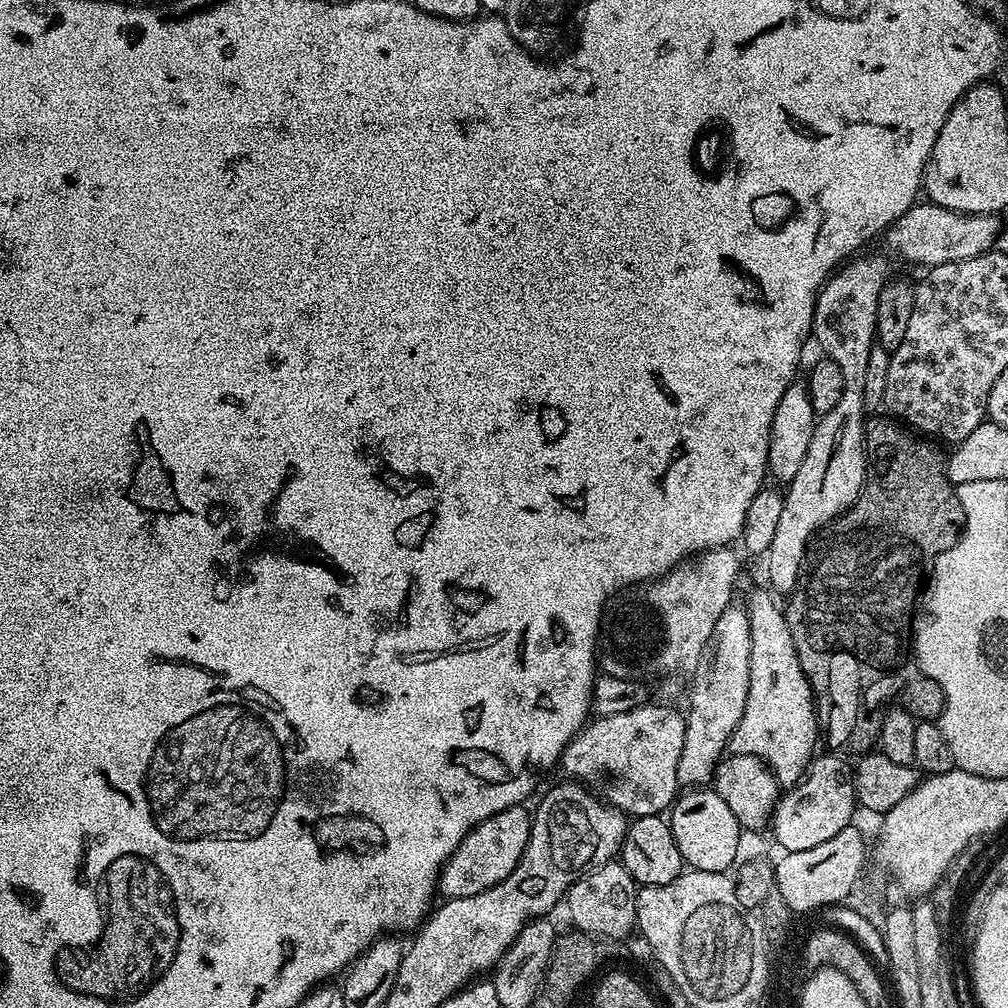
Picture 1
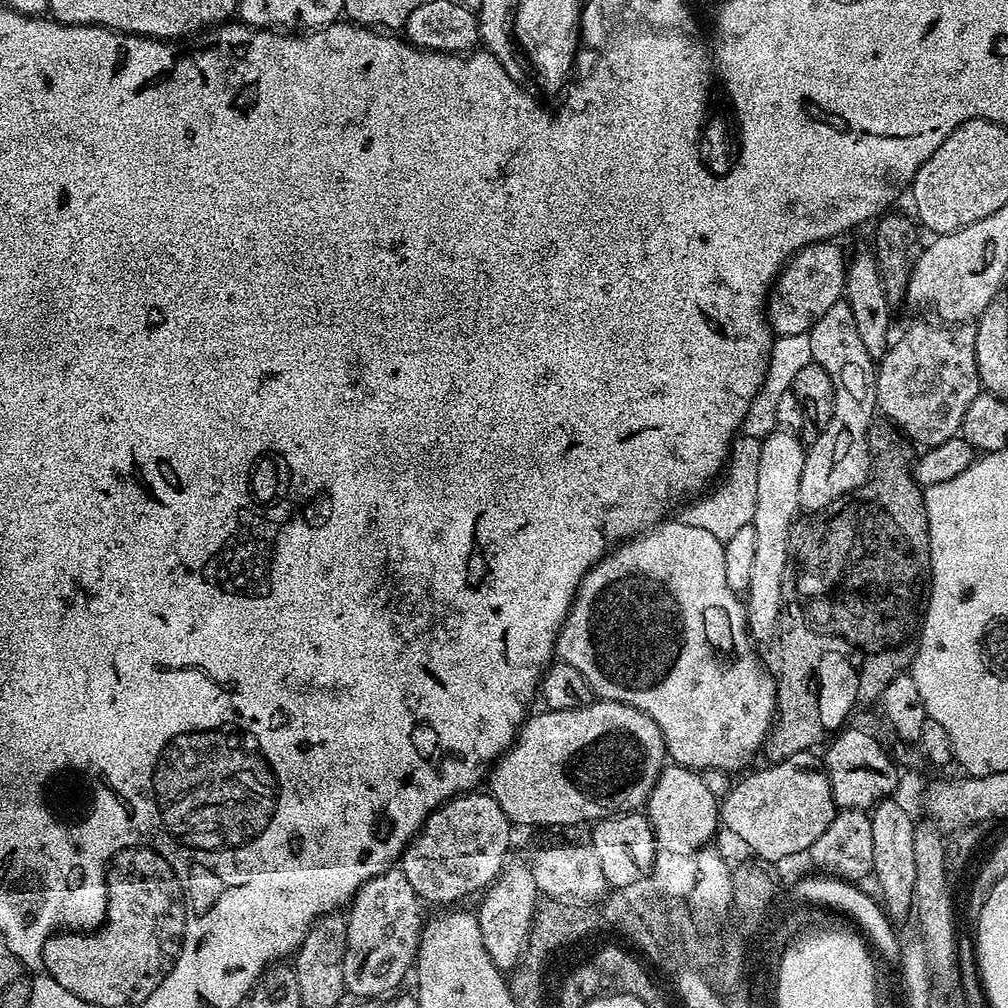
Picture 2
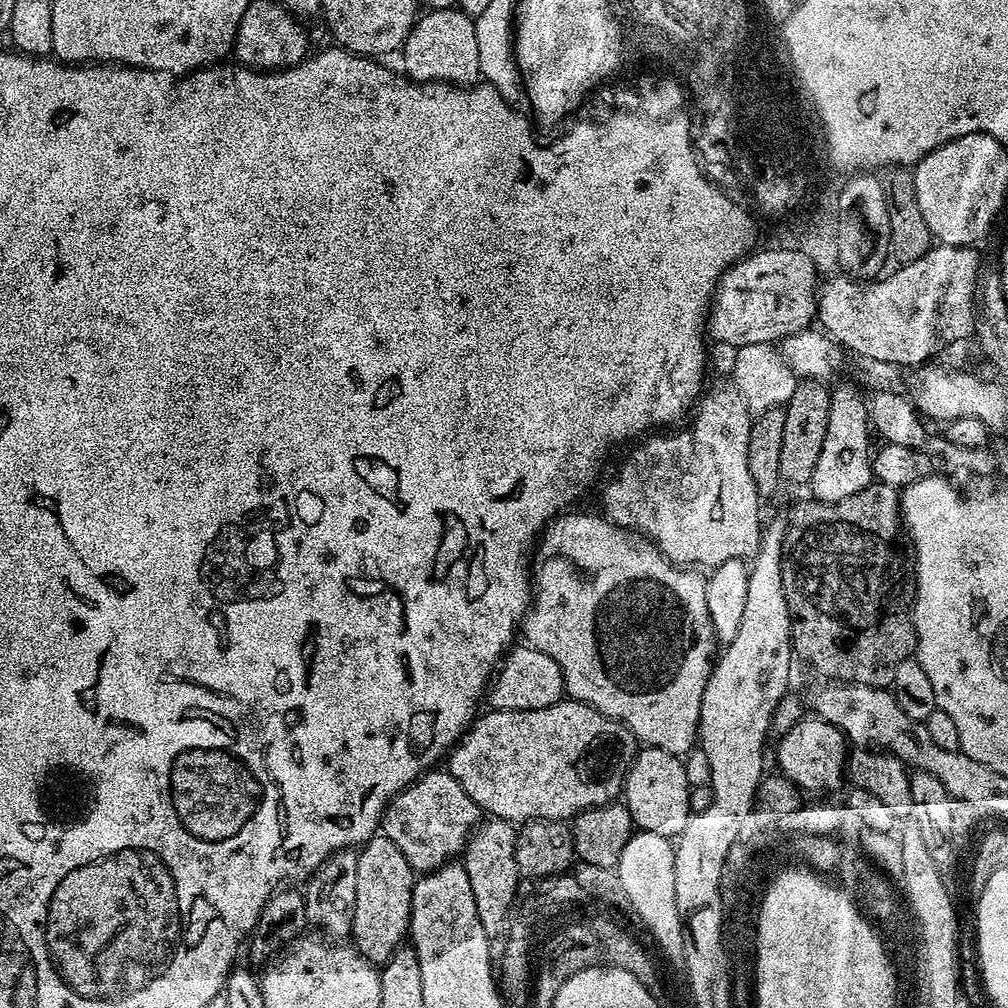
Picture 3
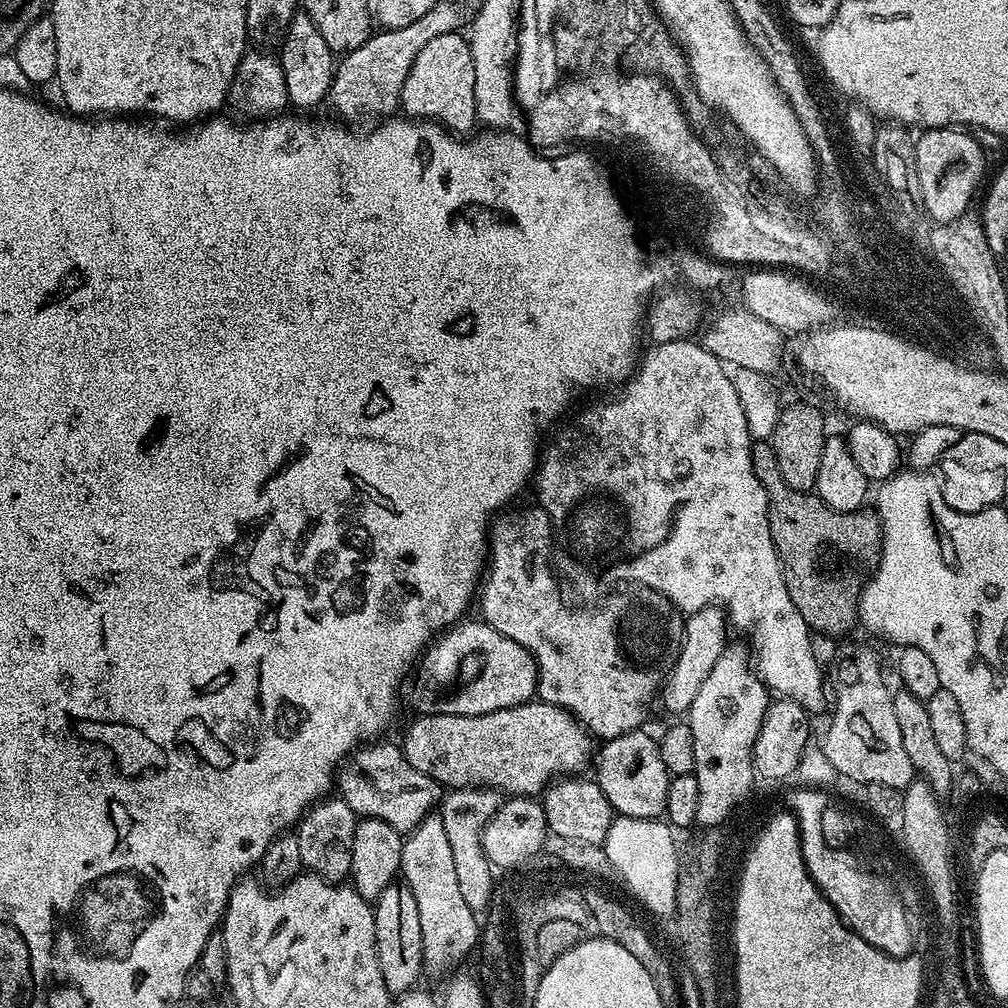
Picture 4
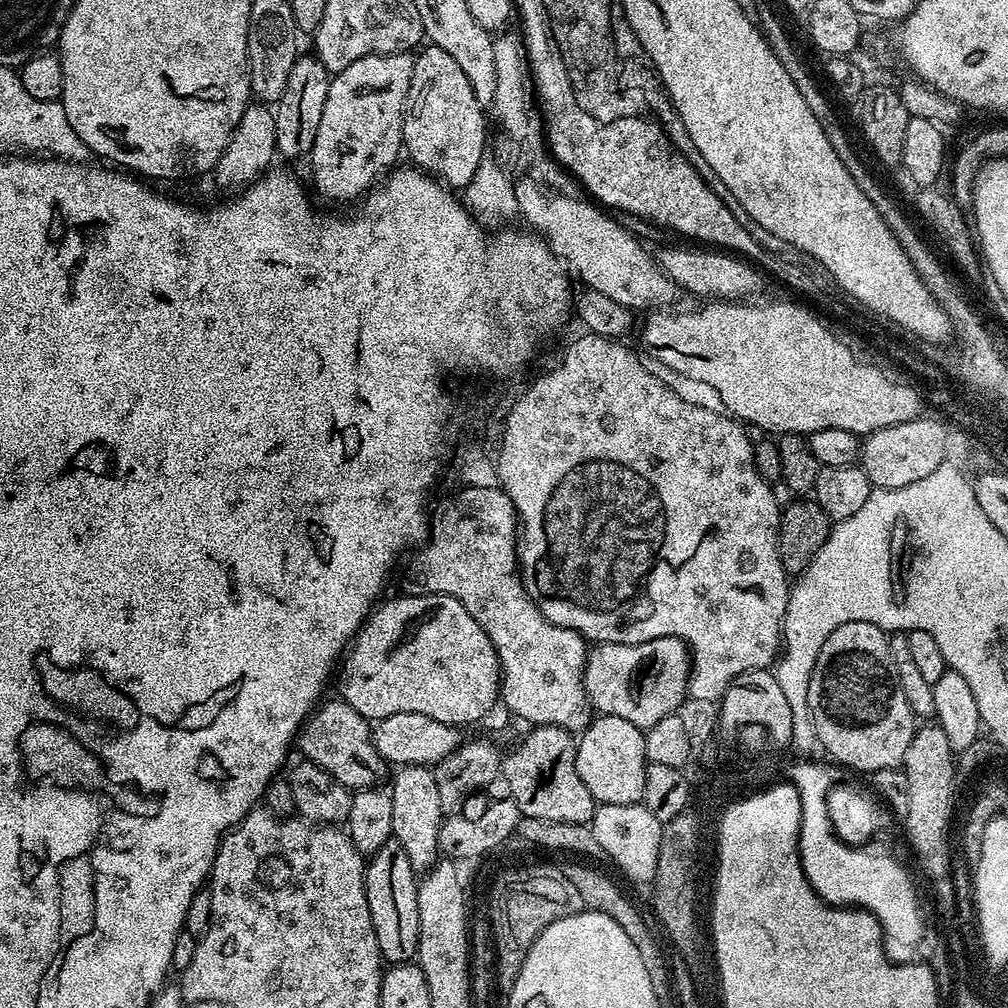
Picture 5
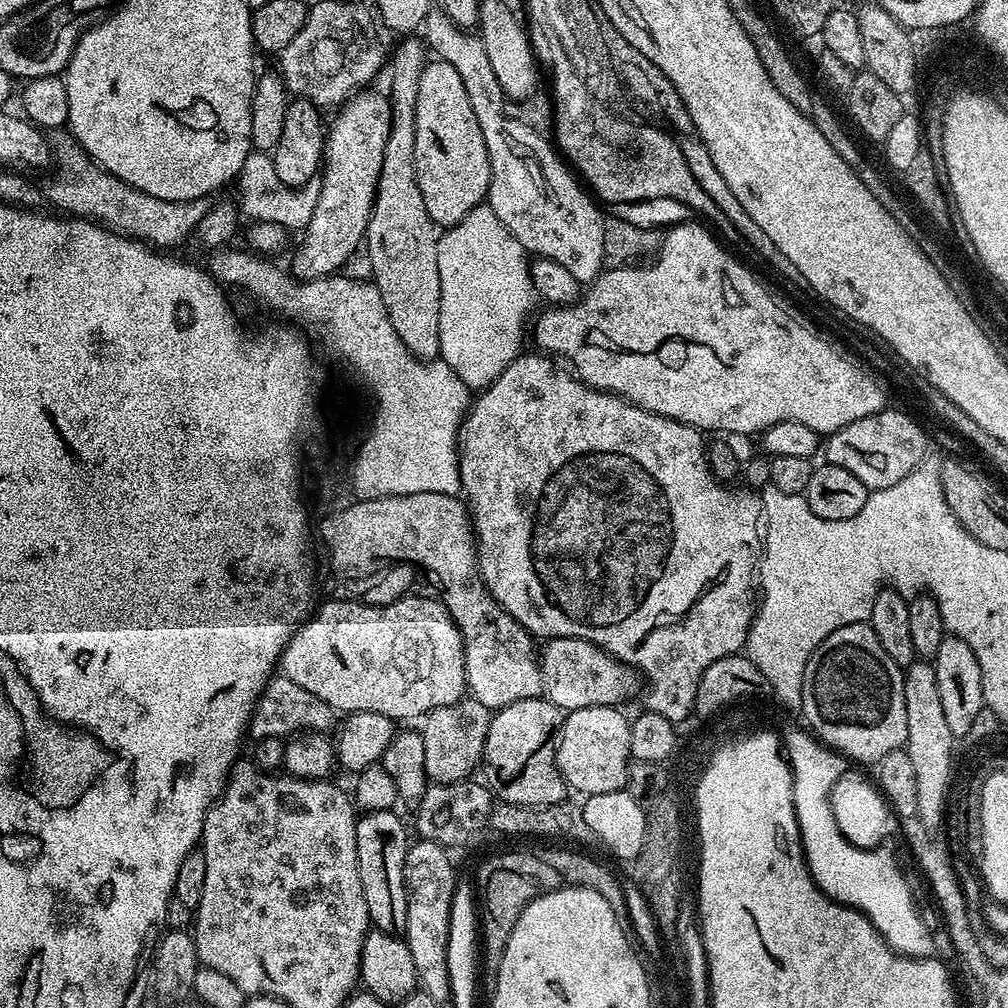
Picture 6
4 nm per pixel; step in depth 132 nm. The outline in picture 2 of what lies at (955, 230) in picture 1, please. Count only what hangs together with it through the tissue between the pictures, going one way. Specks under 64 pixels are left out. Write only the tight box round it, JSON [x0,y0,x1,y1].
[766,243,846,337]

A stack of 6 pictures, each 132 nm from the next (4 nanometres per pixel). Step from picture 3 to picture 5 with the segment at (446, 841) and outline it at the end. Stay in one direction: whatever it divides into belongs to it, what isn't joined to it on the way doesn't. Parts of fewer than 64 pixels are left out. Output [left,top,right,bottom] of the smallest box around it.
[298,698,386,790]

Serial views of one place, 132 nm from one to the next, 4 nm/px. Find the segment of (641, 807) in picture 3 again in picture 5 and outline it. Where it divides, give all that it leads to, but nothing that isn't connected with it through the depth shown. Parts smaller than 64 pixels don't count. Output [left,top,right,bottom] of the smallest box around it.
[576,714,648,805]

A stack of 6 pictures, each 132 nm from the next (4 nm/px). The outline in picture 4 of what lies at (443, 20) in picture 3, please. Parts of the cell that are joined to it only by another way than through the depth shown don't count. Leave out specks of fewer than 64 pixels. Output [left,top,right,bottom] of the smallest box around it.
[400,32,477,134]

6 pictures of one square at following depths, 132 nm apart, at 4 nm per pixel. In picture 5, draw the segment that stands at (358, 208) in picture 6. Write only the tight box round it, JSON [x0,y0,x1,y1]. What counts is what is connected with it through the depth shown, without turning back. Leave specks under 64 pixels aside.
[308,52,414,202]

